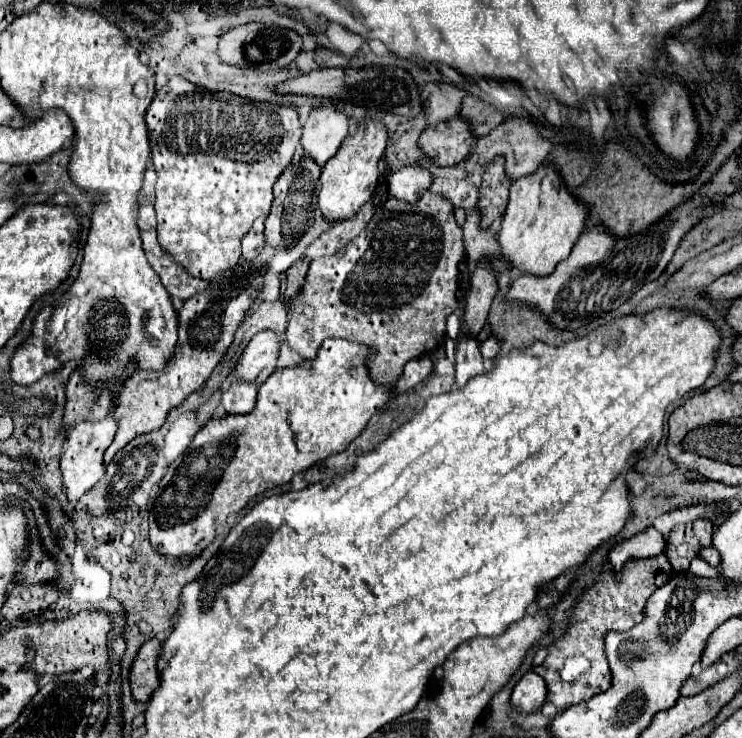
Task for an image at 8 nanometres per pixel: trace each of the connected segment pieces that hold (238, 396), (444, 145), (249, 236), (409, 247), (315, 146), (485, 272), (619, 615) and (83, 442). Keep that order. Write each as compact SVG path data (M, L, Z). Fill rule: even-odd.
M233 382L221 396L225 414L245 414L255 408L257 386L249 382Z
M455 116L449 122L441 122L429 126L419 136L421 152L439 166L455 166L467 154L475 138L469 132L469 124L465 118Z
M257 220L241 240L243 260L251 262L259 254L259 250L263 250L263 246L265 246L265 242L263 242L263 220Z
M425 192L417 204L389 198L375 208L375 216L367 228L349 242L343 252L311 262L301 296L291 306L287 346L299 354L301 362L309 362L317 356L325 338L343 338L365 344L373 350L365 360L369 378L381 386L395 384L409 360L435 350L445 338L445 318L457 308L455 292L459 264L465 252L461 236L463 232L453 218L453 206L439 194Z
M331 104L315 108L303 124L301 146L307 158L313 158L317 166L323 166L337 154L343 140L347 138L349 118L337 112Z
M477 264L471 272L471 288L465 304L465 314L461 318L461 334L463 336L477 336L479 330L485 326L485 318L491 306L491 300L497 292L497 282L493 270L487 264Z
M659 554L653 558L639 558L639 562L625 562L621 566L621 570L613 570L607 562L603 564L603 572L601 572L599 580L593 586L587 586L579 594L577 604L571 610L567 632L559 640L549 644L547 658L543 660L541 666L535 668L535 672L547 684L547 702L549 704L553 704L557 710L565 710L573 704L585 702L585 700L605 692L611 686L611 672L609 672L609 664L607 664L607 658L603 652L603 636L609 630L629 630L635 624L639 624L647 598L659 586L663 586L671 576L673 576L673 570L671 570L665 554ZM571 654L587 656L591 660L591 672L585 680L565 684L559 678L559 670L561 670L565 658Z
M107 416L101 422L81 422L81 424L73 426L67 432L67 438L65 438L65 444L63 444L63 450L61 450L61 462L59 464L61 464L63 486L65 486L65 494L67 494L69 504L77 506L79 498L93 484L97 484L103 478L103 474L105 474L105 468L103 468L103 452L111 446L115 432L117 432L117 422L115 422L113 416Z

